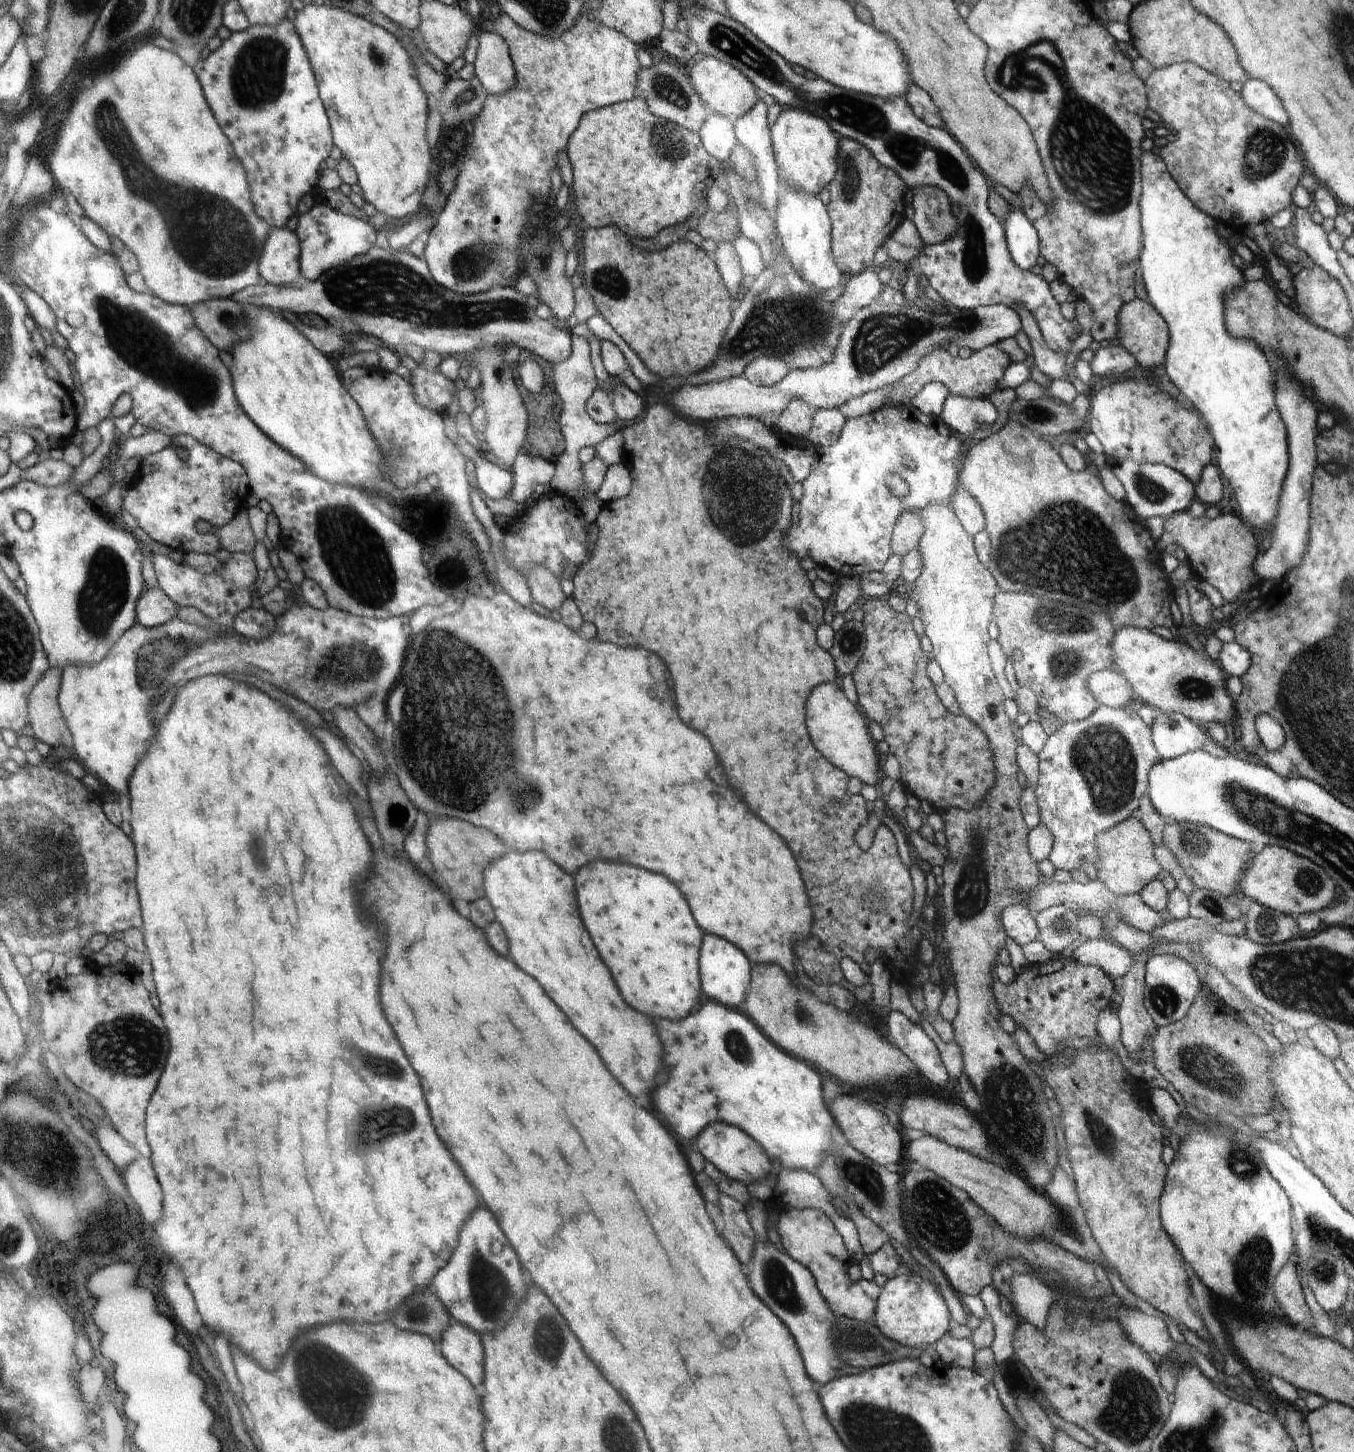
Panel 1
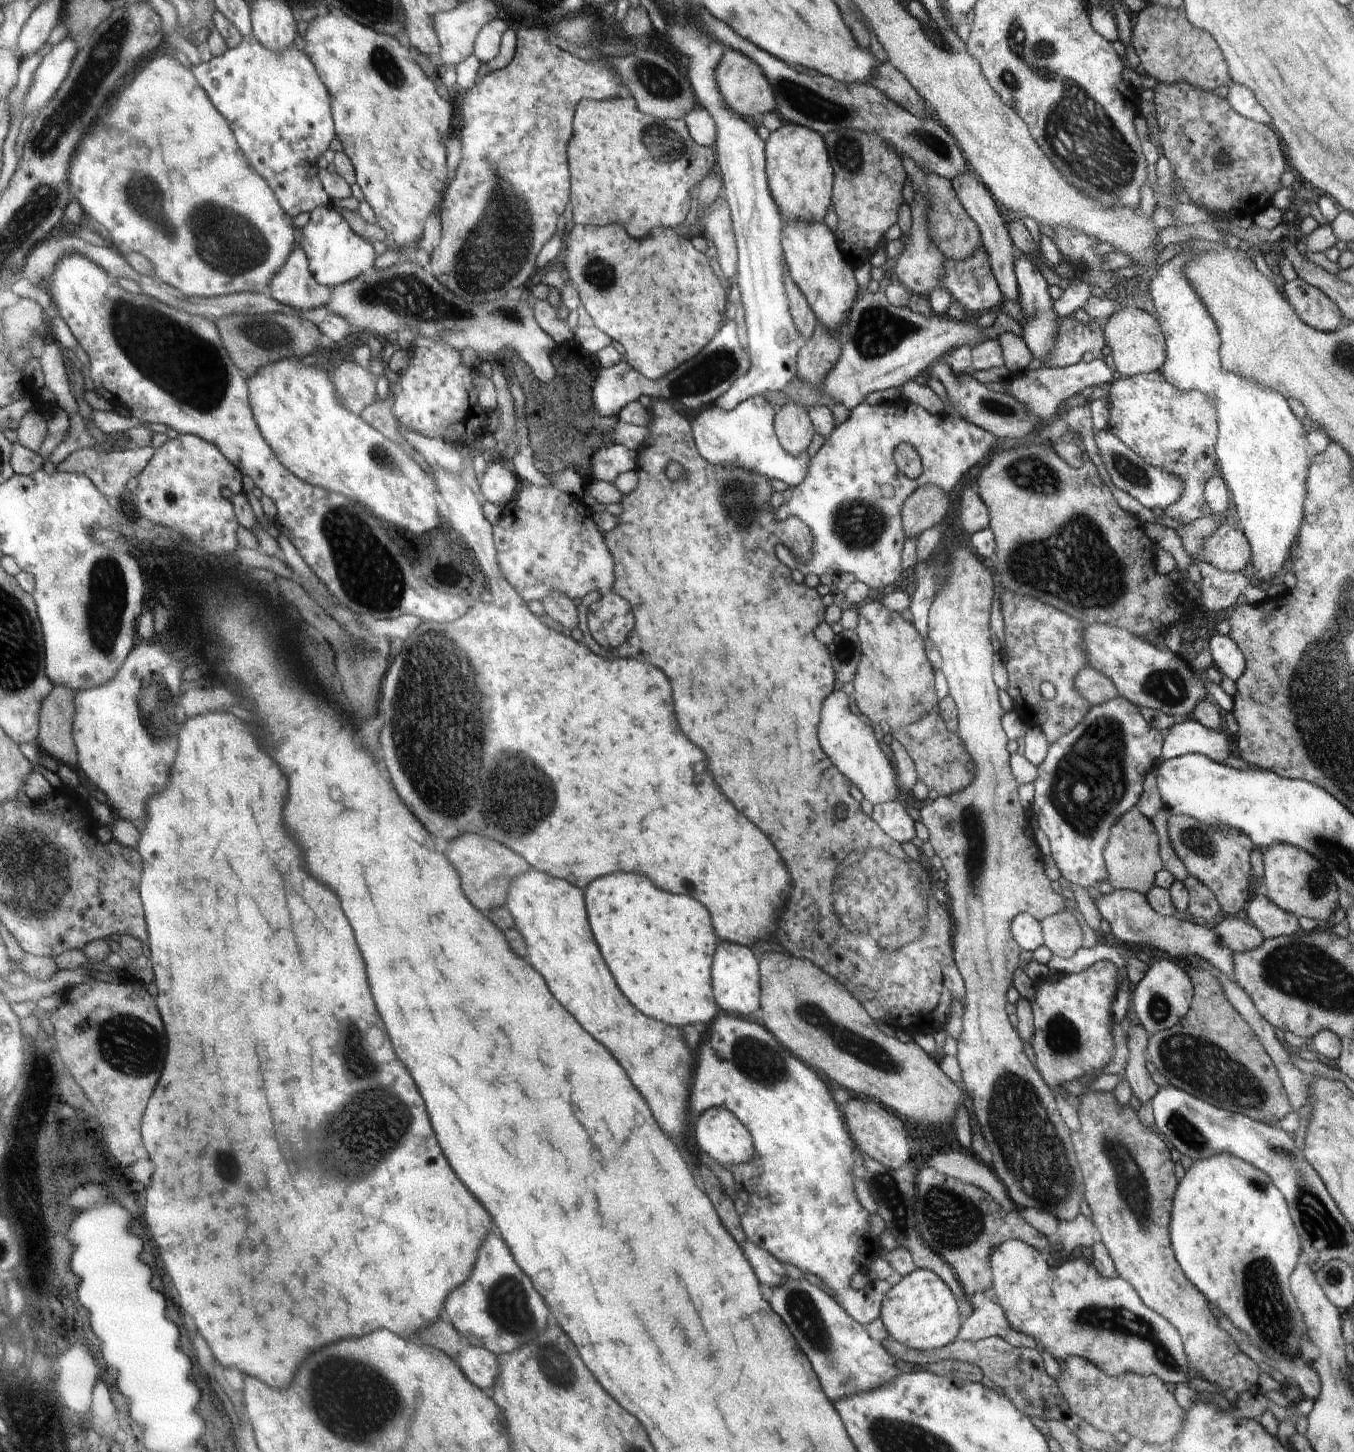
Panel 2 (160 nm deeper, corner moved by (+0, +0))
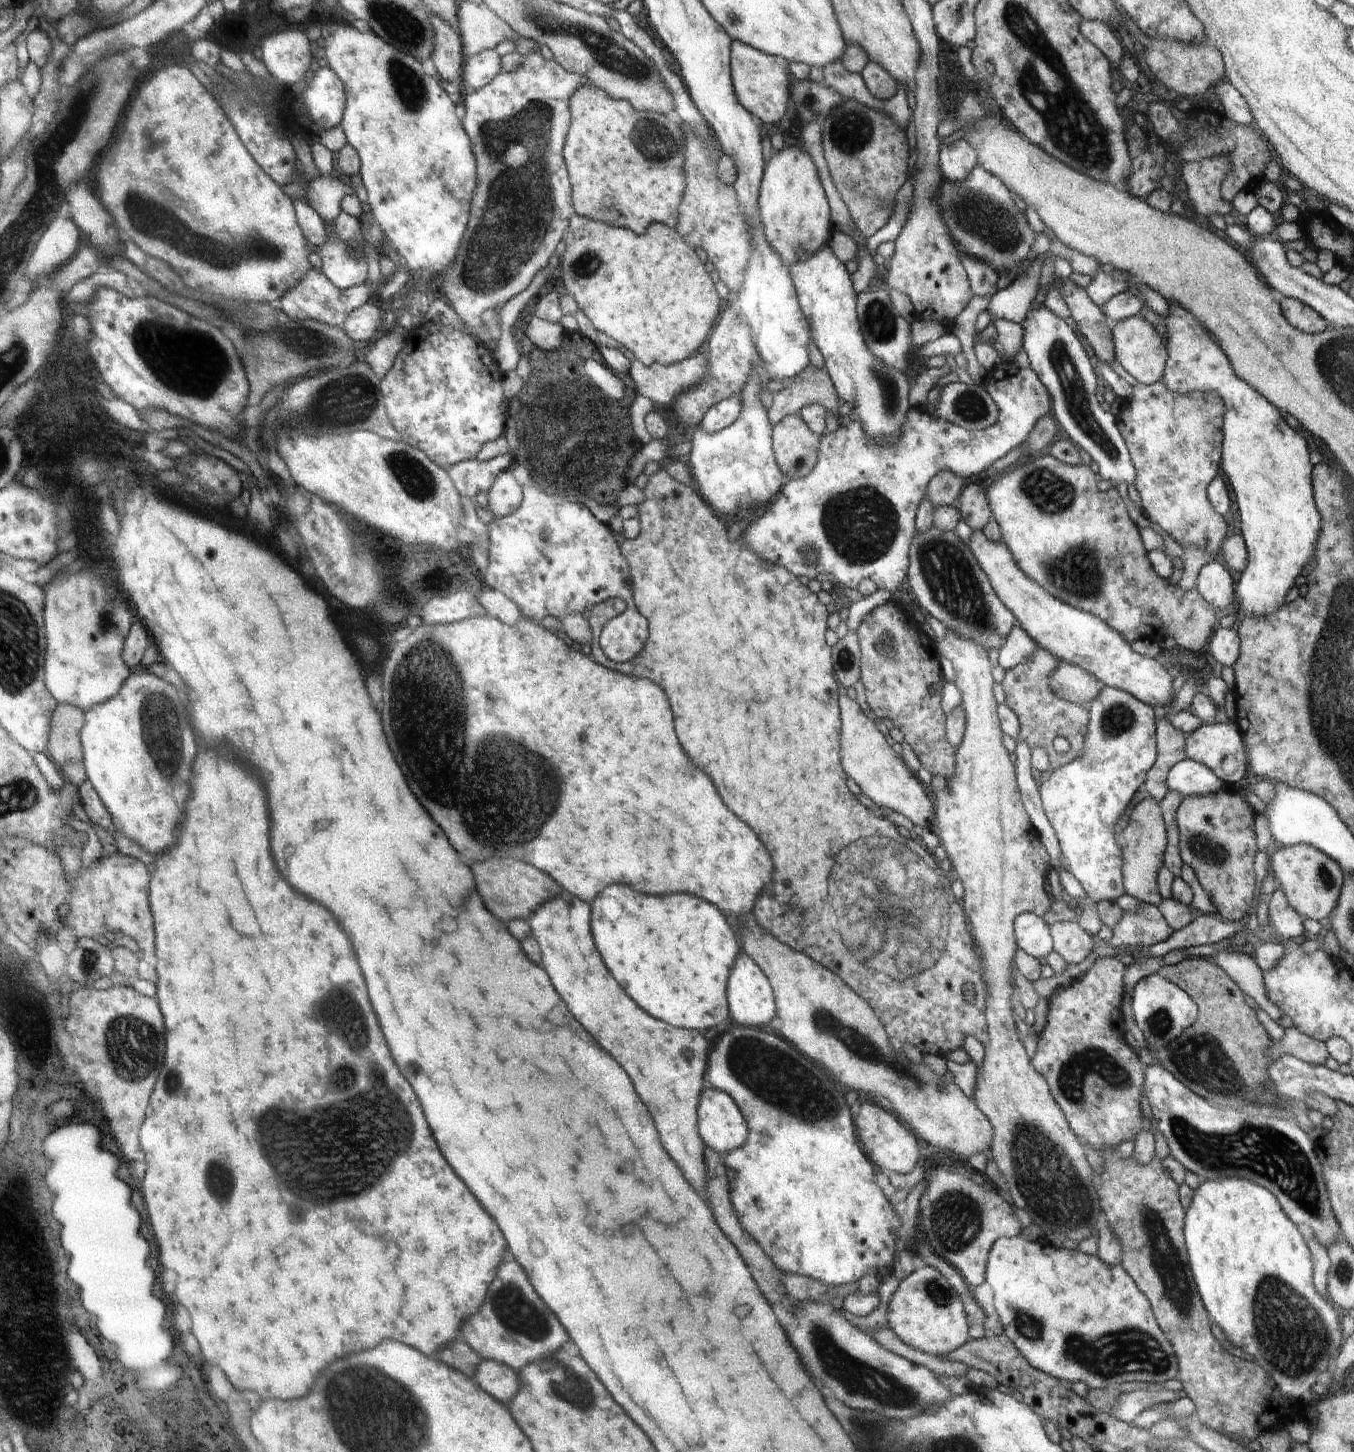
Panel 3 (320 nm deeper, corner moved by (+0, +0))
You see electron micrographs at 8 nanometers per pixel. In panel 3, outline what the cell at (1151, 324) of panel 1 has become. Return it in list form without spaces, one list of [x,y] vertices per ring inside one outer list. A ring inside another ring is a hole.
[[[1138,315],[1121,320],[1111,331],[1115,358],[1122,365],[1122,368],[1136,378],[1138,383],[1153,385],[1162,382],[1168,355],[1167,348],[1152,325]]]

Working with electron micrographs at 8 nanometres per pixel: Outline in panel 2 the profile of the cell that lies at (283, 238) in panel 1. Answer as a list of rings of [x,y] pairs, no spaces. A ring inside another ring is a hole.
[[[299,248],[280,273],[270,282],[266,292],[292,311],[311,316],[324,310],[333,296],[333,288],[320,284],[310,270],[310,260]]]

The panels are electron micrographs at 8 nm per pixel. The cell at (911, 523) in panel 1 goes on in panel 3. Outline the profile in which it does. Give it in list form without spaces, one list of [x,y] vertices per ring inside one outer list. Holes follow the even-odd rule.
[[[942,470],[938,473],[926,490],[926,496],[937,506],[956,504],[964,486],[964,477],[952,472]]]

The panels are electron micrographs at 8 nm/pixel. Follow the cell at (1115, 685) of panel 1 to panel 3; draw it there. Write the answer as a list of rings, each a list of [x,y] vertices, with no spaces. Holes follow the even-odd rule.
[[[1060,662],[1049,674],[1049,685],[1061,699],[1083,705],[1098,696],[1102,683],[1081,666]]]

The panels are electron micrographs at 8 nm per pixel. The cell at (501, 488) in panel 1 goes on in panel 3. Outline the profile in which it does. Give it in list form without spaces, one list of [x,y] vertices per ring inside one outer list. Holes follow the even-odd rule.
[[[512,472],[498,473],[490,490],[487,492],[488,509],[494,518],[499,519],[514,512],[522,502],[523,488],[514,478]]]

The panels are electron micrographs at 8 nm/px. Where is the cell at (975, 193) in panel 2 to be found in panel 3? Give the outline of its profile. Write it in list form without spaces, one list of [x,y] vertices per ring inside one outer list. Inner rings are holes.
[[[964,138],[941,145],[939,170],[952,182],[962,182],[978,164],[976,149]]]

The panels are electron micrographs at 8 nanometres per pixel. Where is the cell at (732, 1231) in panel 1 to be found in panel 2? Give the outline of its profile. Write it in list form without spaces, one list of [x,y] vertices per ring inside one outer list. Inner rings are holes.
[[[748,1238],[742,1243],[749,1262],[754,1265],[758,1278],[762,1284],[768,1284],[770,1288],[776,1288],[785,1282],[786,1272],[782,1263],[772,1256],[767,1250],[756,1246]]]

